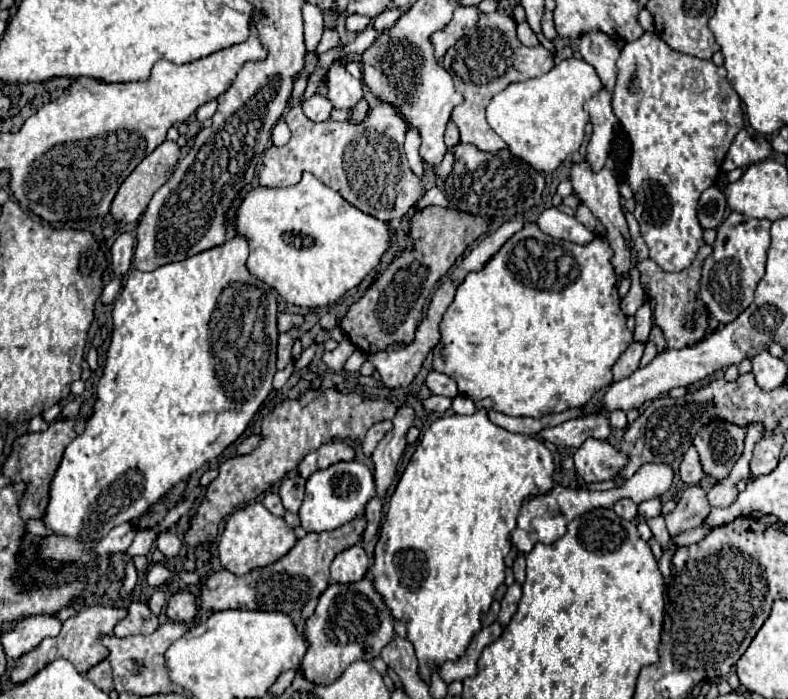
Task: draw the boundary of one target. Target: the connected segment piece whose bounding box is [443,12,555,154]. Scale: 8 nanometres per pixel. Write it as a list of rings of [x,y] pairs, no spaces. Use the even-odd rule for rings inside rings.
[[[505,12],[481,14],[479,22],[465,36],[461,36],[443,58],[443,68],[451,74],[455,90],[465,98],[459,106],[455,106],[451,118],[455,120],[461,132],[461,142],[473,144],[481,152],[495,154],[497,150],[505,148],[503,140],[491,130],[491,126],[485,120],[485,108],[491,102],[491,98],[509,84],[543,76],[555,66],[555,54],[543,48],[541,44],[535,48],[523,46],[515,36],[515,26],[515,20]]]

